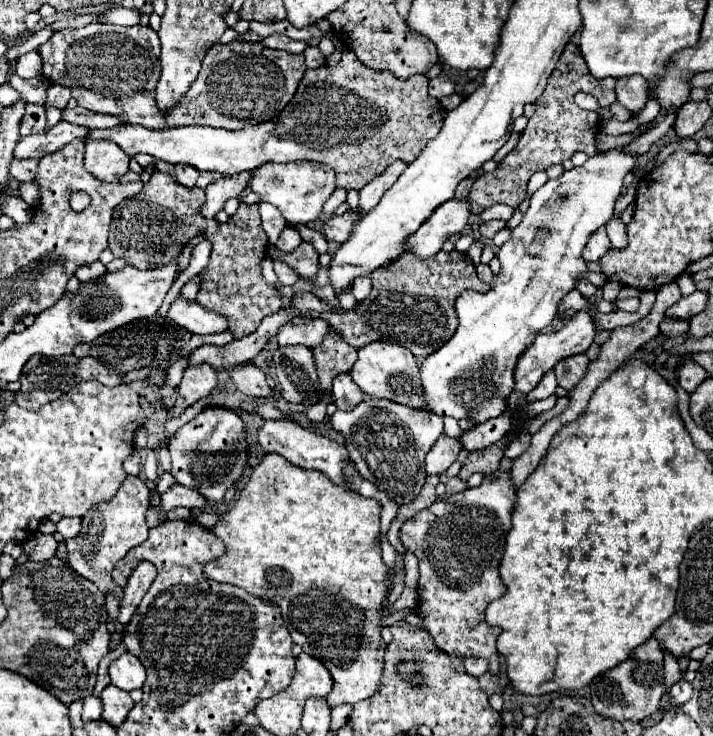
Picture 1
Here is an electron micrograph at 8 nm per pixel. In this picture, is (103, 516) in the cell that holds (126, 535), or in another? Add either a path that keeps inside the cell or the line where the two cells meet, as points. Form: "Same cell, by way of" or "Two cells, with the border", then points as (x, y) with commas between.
Same cell, by way of (111, 529)

